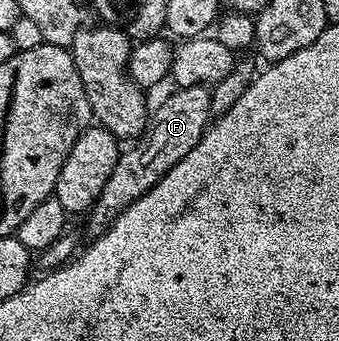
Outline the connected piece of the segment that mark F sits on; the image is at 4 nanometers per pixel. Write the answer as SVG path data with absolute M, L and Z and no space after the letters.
M207 85L175 87L173 91L174 93L155 112L153 109L149 113L146 131L127 147L131 147L127 152L125 149L119 155L104 190L100 190L100 198L88 213L90 221L87 222L86 228L91 232L91 237L101 236L121 212L132 206L132 202L148 194L148 190L152 190L152 186L156 186L156 182L160 182L160 178L164 178L164 174L168 174L172 166L176 166L186 157L188 150L198 145L202 135L210 127L211 89Z

